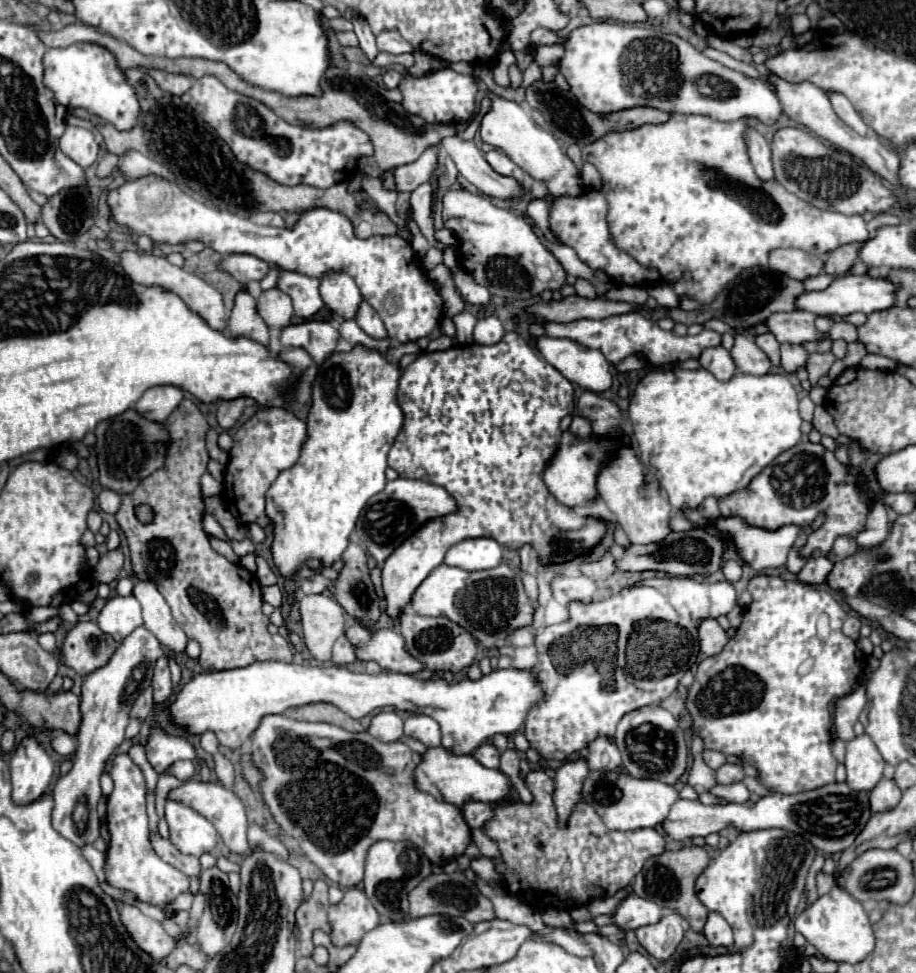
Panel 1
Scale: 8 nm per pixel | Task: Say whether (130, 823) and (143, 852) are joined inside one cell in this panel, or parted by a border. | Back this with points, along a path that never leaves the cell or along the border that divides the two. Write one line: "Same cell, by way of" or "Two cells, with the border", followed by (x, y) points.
Same cell, by way of (132, 839)

